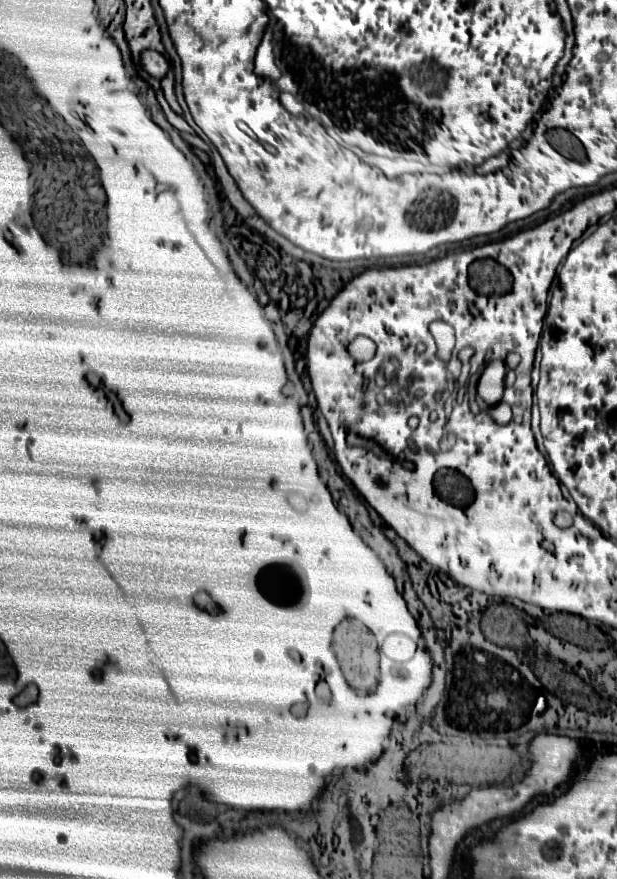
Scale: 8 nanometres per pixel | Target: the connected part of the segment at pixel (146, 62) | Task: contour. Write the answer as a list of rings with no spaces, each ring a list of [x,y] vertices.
[[[143,50],[141,52],[141,66],[149,76],[153,76],[157,80],[161,80],[169,70],[169,62],[155,50]]]

